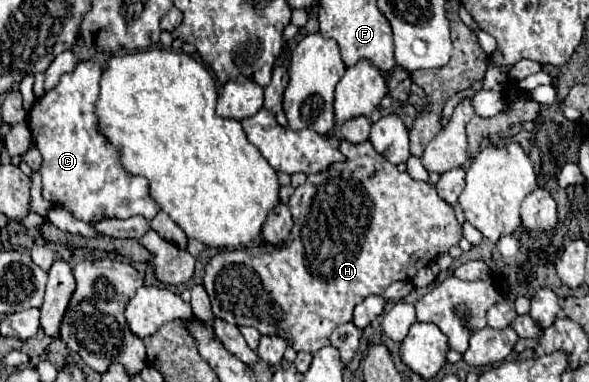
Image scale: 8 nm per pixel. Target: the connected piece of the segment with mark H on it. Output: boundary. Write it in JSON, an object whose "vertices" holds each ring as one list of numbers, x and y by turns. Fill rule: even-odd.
{"vertices":[[342,140,340,146,342,146,342,154,346,154,348,160,330,166,330,170,326,170,322,174,308,176,306,182,302,186,298,186,294,190,294,194,290,196,288,206,290,206,290,212,292,212,292,218,294,218,294,226,292,226,290,236,284,242,280,242,276,246,262,242,262,244,254,244,254,246,236,248,236,250,222,250,222,252,218,252,216,256,210,258,210,262,206,264,204,288,206,288,208,296,210,296,212,312,214,312,216,318,226,320,228,324,234,322,236,326,252,326,260,334,266,334,266,336,272,336,272,334,282,336,288,342,288,346,292,346,296,352,304,350,304,352,314,354,322,346,328,346,330,344,330,334,334,332,336,326,352,320,354,306,360,304,366,296,370,296,370,294,382,294,396,280,410,280,420,268,428,266,438,254,448,252,450,246,456,246,460,242,460,238,462,238,462,226,458,224,458,220,454,216,454,208,438,196,438,192,434,190,434,186,410,178,408,172,400,172,394,164,390,164,384,156,380,156,368,140,362,142,362,144,358,144,358,146,350,146,346,140]]}

